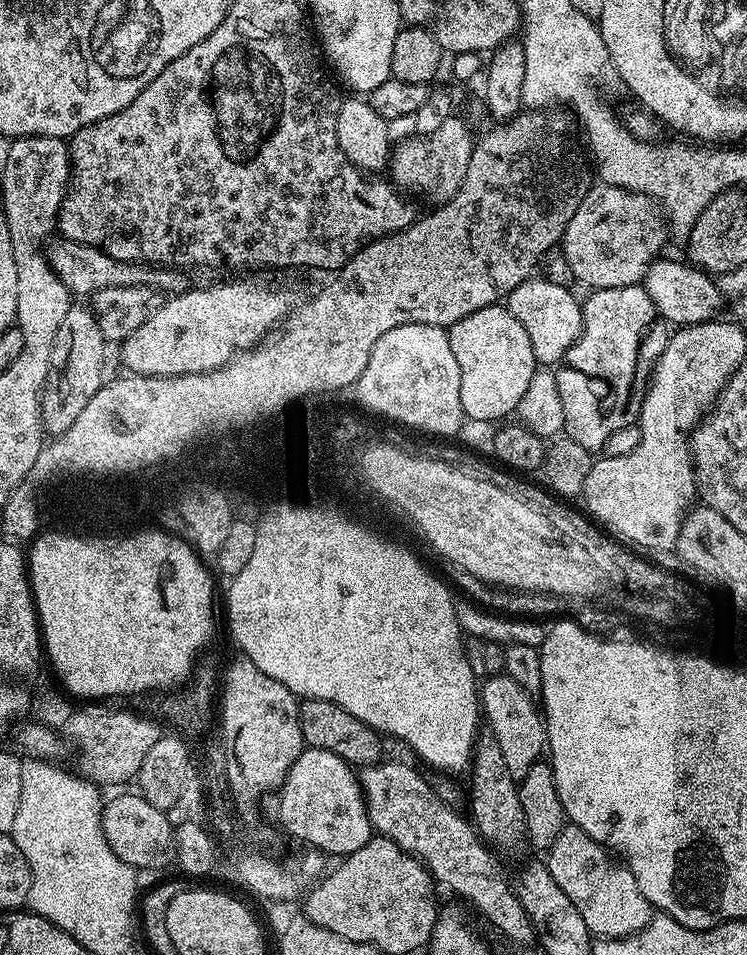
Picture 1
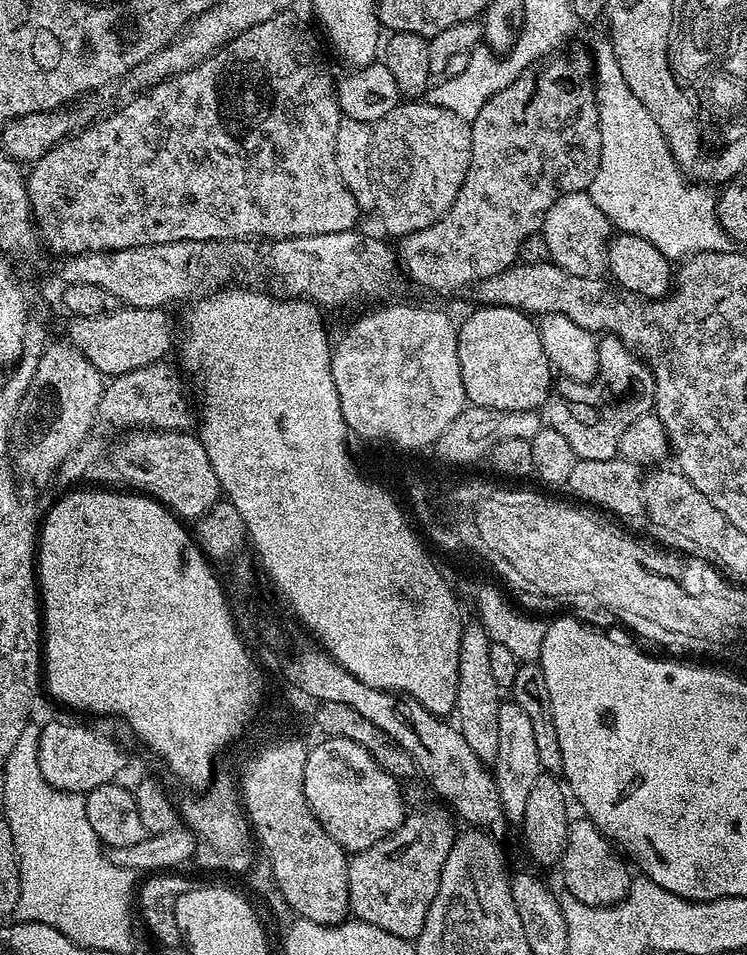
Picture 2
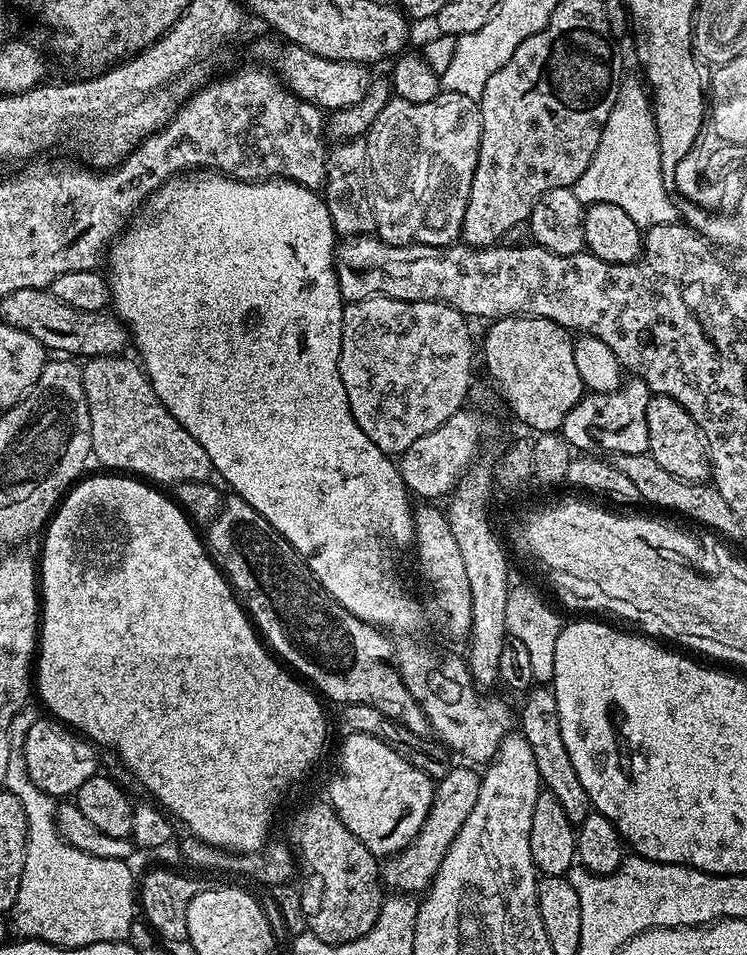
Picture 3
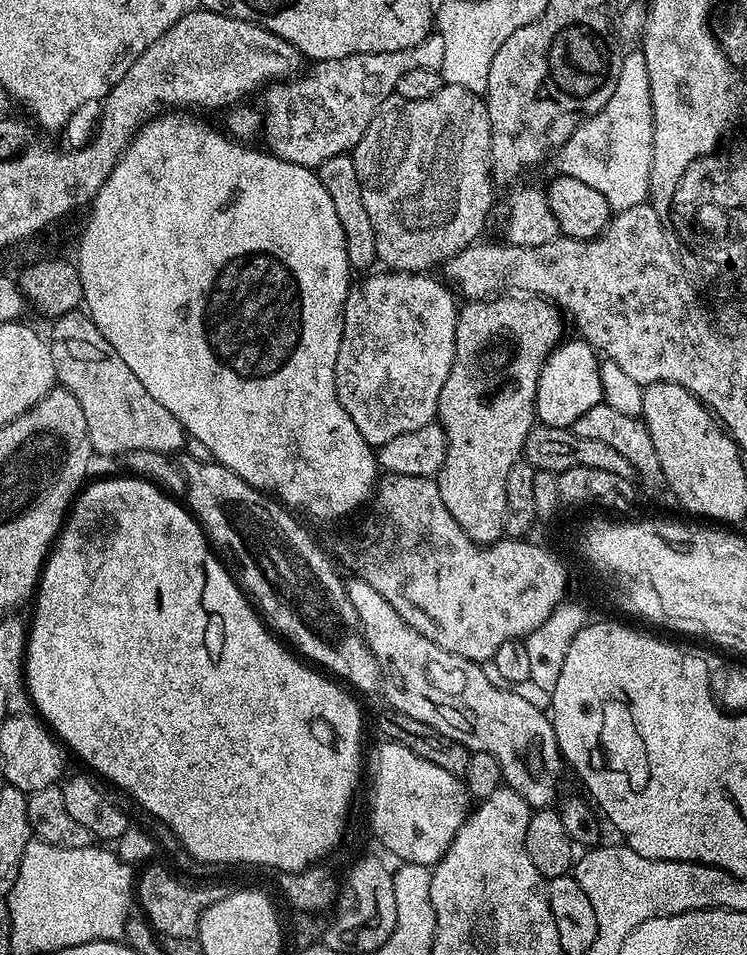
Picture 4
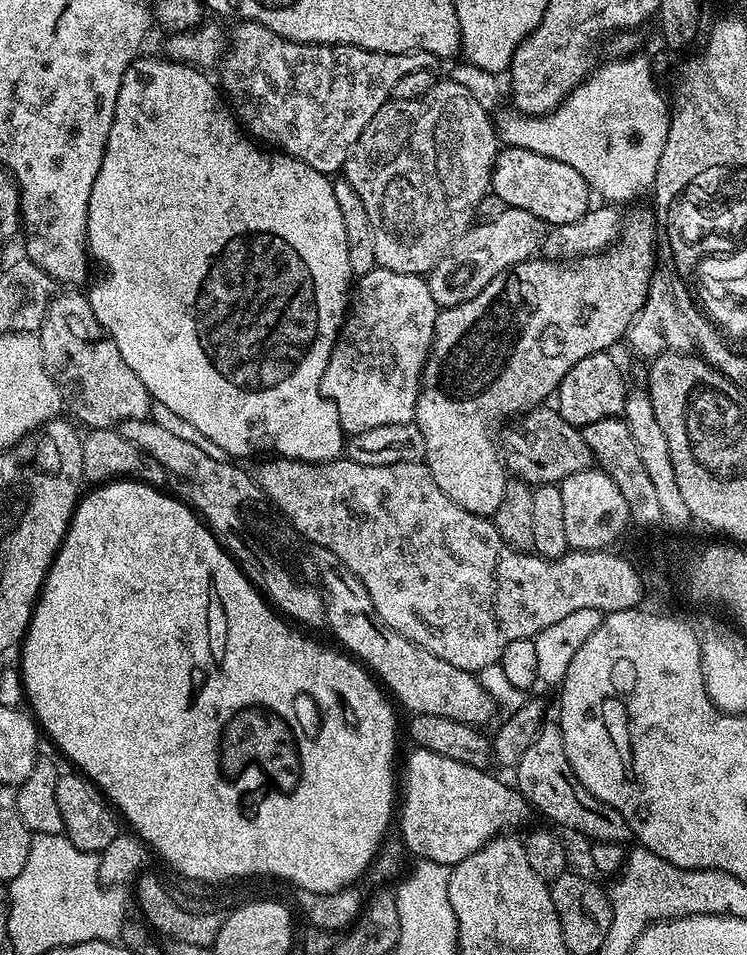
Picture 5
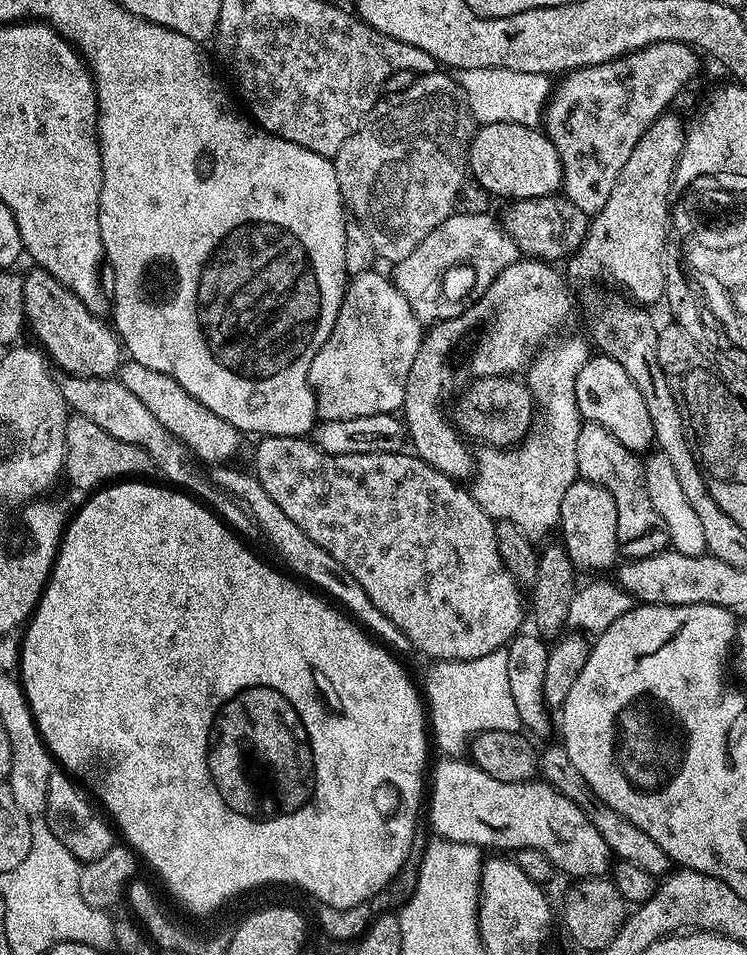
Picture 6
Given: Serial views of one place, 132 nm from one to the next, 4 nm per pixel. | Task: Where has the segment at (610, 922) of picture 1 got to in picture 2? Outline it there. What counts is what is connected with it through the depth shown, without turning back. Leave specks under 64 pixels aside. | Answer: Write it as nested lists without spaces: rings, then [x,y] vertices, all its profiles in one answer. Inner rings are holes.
[[[573,819],[568,825],[566,850],[558,865],[559,871],[564,871],[564,884],[568,887],[565,888],[567,895],[578,898],[578,902],[586,906],[595,908],[616,904],[628,893],[629,865],[622,859],[621,853],[614,847],[612,841],[596,829],[592,820],[579,819]]]

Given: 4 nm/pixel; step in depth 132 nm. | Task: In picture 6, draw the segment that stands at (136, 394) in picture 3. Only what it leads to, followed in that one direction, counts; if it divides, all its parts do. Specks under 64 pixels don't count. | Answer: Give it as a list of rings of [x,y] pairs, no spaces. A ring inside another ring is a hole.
[[[32,266],[28,273],[23,273],[22,298],[24,299],[24,315],[27,327],[44,343],[43,349],[53,365],[61,369],[61,373],[79,378],[112,378],[117,375],[122,364],[122,345],[113,329],[100,321],[99,315],[93,314],[79,298],[74,295],[58,278],[54,278],[45,268]]]

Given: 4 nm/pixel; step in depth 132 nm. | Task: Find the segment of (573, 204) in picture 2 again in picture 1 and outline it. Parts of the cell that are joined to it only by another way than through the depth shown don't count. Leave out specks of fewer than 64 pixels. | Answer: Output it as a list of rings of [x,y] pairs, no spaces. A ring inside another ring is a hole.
[[[596,182],[593,188],[591,185],[578,210],[574,210],[574,218],[570,218],[562,241],[573,281],[581,280],[588,290],[640,284],[645,270],[663,253],[660,251],[664,239],[670,236],[659,215],[653,201],[640,192],[628,192],[603,182]]]

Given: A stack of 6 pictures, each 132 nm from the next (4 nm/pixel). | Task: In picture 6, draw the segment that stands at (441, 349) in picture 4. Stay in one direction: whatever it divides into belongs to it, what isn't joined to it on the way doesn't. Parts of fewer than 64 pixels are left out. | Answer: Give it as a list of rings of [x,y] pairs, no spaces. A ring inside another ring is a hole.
[[[380,270],[351,277],[334,330],[310,362],[308,383],[316,396],[317,417],[345,420],[366,414],[399,413],[406,398],[406,378],[410,378],[410,366],[418,358],[421,339],[420,320],[392,279]]]

